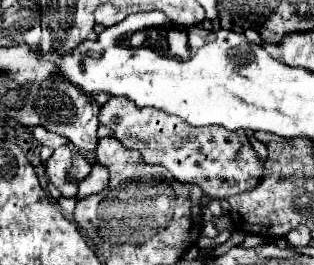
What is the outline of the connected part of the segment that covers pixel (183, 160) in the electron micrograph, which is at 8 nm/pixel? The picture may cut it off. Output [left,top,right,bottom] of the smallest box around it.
[100,96,264,200]

